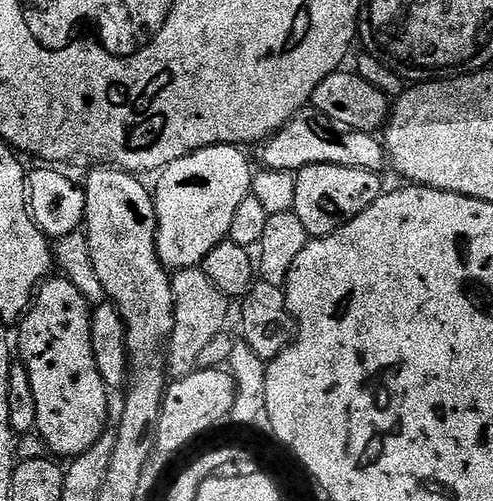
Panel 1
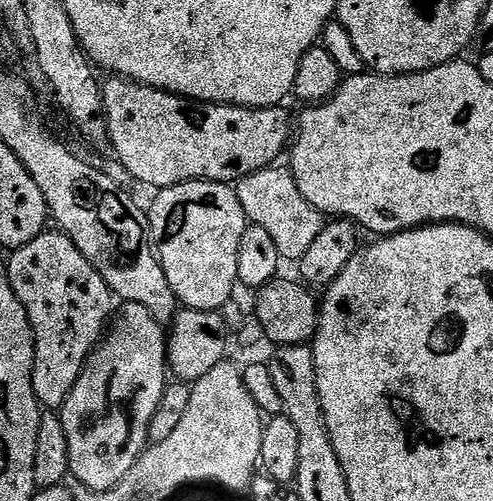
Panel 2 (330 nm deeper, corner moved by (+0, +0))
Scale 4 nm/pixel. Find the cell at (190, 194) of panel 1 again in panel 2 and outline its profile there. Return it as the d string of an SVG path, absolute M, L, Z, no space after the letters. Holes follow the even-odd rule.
M191 180L185 184L175 184L169 188L159 189L152 200L152 208L147 209L148 229L152 231L152 243L156 250L156 257L160 260L162 270L166 270L166 282L174 290L177 301L185 308L202 310L203 312L215 312L220 310L225 303L233 299L232 291L238 288L238 245L242 243L242 234L248 229L249 220L246 213L243 212L242 204L236 196L235 187L219 184L213 180Z

